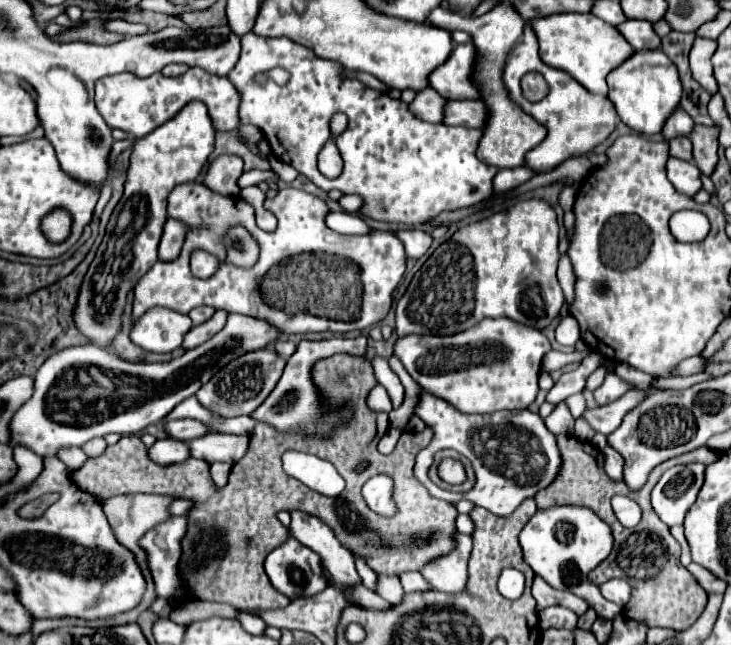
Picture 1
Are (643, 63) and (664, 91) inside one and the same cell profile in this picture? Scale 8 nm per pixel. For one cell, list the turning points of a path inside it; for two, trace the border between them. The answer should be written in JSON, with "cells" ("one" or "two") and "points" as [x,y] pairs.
{"cells":"one","points":[[666,86]]}

